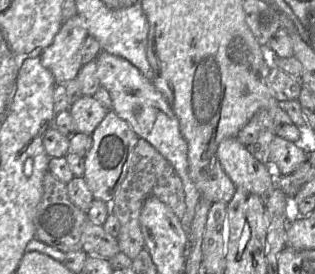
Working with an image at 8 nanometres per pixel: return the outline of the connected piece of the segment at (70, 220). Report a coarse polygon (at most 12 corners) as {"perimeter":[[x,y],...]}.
{"perimeter":[[49,170],[34,216],[35,239],[81,250],[87,213]]}

